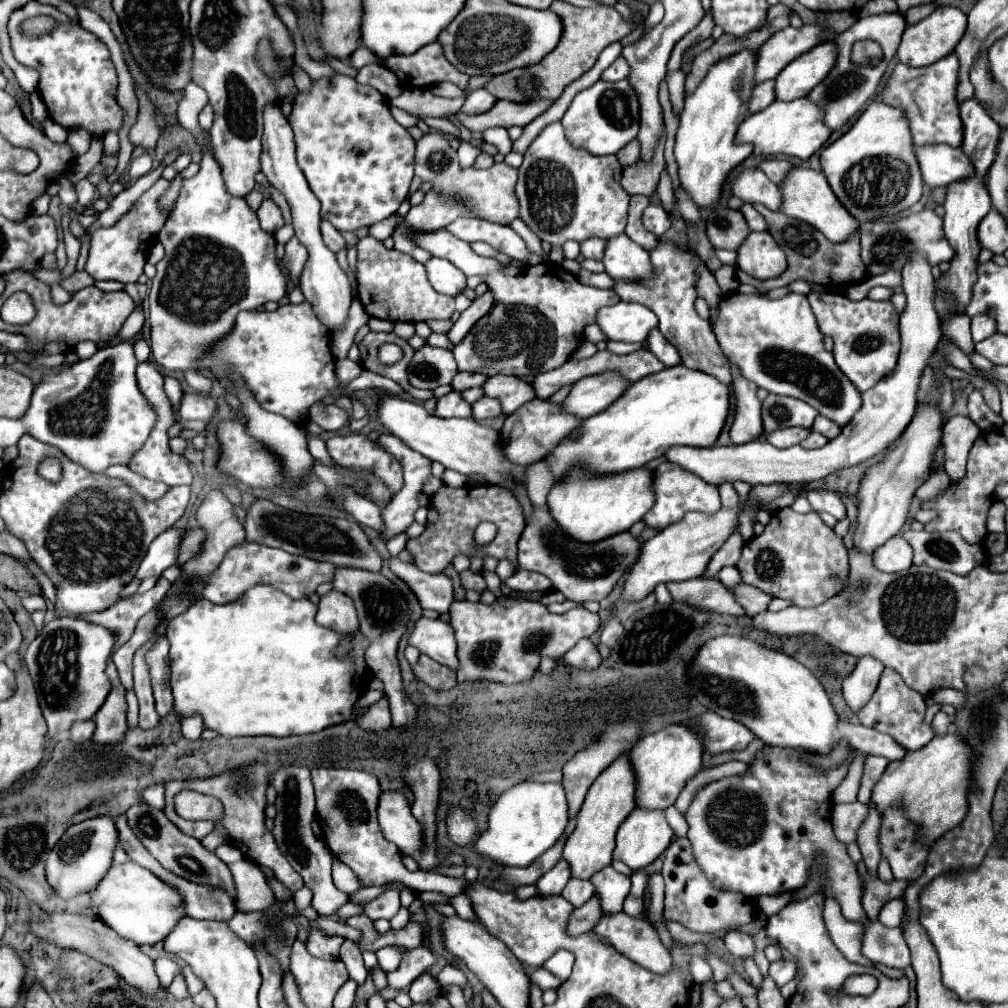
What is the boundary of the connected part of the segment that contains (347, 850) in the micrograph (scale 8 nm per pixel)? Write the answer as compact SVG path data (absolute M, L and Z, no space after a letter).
M313 768L311 780L317 798L317 818L323 824L325 844L335 858L347 864L363 886L383 886L387 882L401 882L415 892L437 890L447 896L465 894L471 886L465 878L443 876L437 872L409 872L401 862L401 852L395 844L383 838L377 822L377 802L379 802L379 782L375 776L359 770L345 768Z

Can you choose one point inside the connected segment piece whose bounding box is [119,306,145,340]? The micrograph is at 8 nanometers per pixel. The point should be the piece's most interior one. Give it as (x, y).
(133, 325)

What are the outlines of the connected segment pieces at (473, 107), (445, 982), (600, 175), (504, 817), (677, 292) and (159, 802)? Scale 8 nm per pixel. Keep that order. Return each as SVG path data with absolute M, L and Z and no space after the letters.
M473 90L467 94L465 104L461 108L463 114L479 114L485 112L487 108L491 108L495 104L495 96L491 96L487 90Z
M451 964L443 966L443 970L439 972L437 980L439 980L439 984L441 984L441 986L449 986L449 984L457 984L457 986L465 986L465 982L467 982L467 980L465 980L465 974L463 974L461 970L453 968Z
M553 122L531 142L519 168L519 180L515 184L515 192L521 204L519 218L541 238L541 242L547 242L551 246L563 246L567 240L585 242L593 236L611 240L623 234L627 224L629 194L621 186L621 174L623 168L615 156L593 156L587 154L587 150L573 148L565 140L561 122Z
M523 782L515 784L495 800L487 816L487 830L479 836L475 850L501 866L529 866L537 856L549 850L567 826L567 800L559 782Z
M659 242L659 246L655 250L651 250L651 262L653 262L653 270L655 270L655 276L651 280L647 280L647 282L615 280L613 290L619 294L621 300L645 304L647 308L651 308L657 314L659 330L679 350L683 366L711 374L719 382L729 384L731 374L729 374L727 356L723 356L709 322L699 318L693 308L697 292L695 292L695 264L691 264L693 262L691 256L687 252L683 252L683 248L675 246L675 242L665 242L665 244Z
M153 784L143 790L143 802L155 808L165 808L165 786L163 784Z

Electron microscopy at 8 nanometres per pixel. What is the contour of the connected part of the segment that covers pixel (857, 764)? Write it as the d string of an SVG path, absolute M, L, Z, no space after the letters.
M859 752L855 756L853 764L849 766L849 772L847 772L845 780L833 792L833 800L835 802L853 802L853 800L857 800L857 790L859 790L859 782L861 782L865 758L866 756L863 752Z

